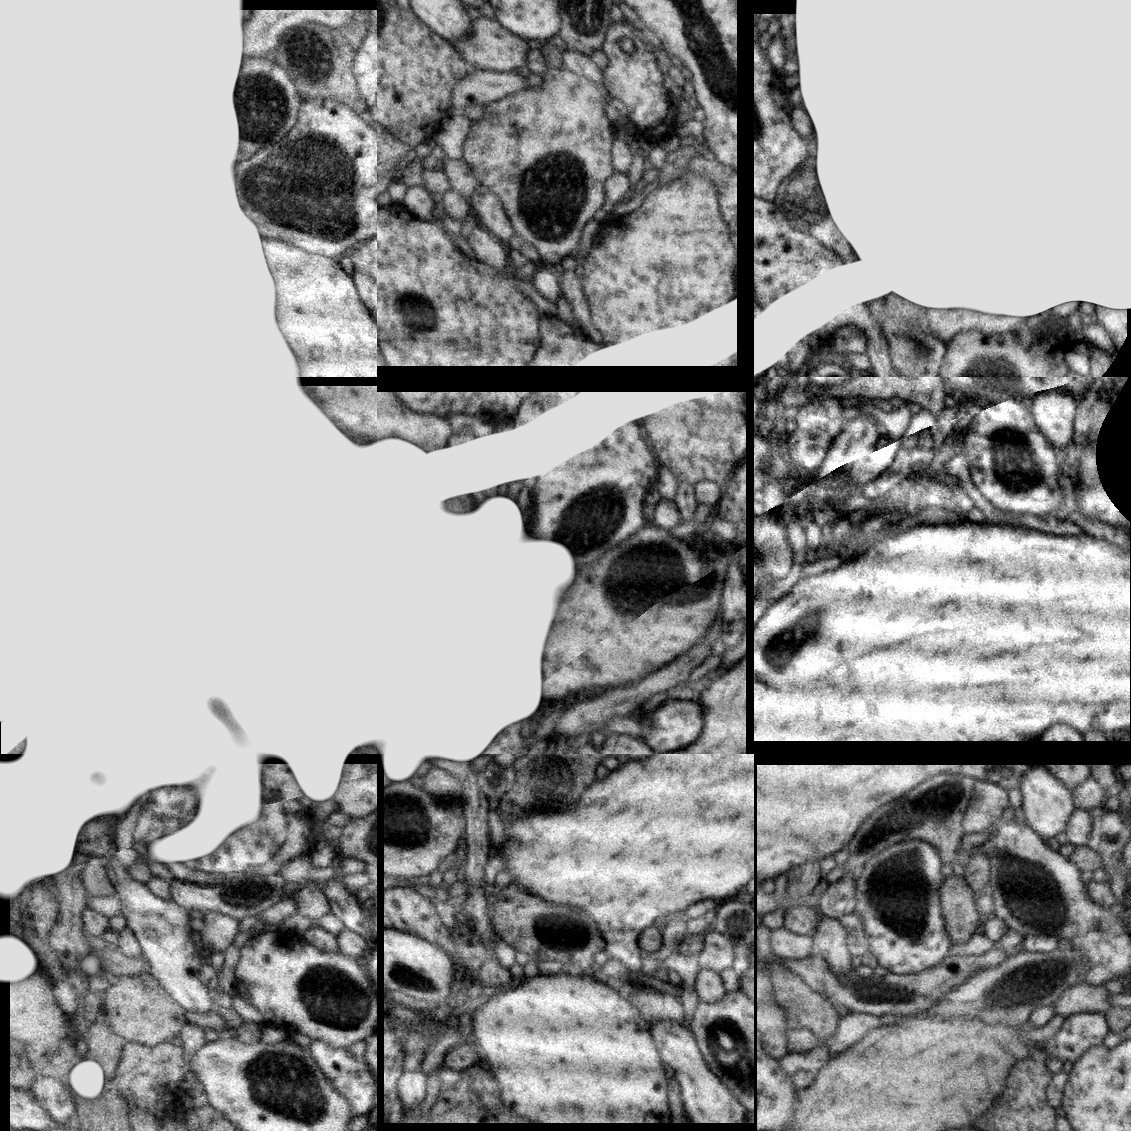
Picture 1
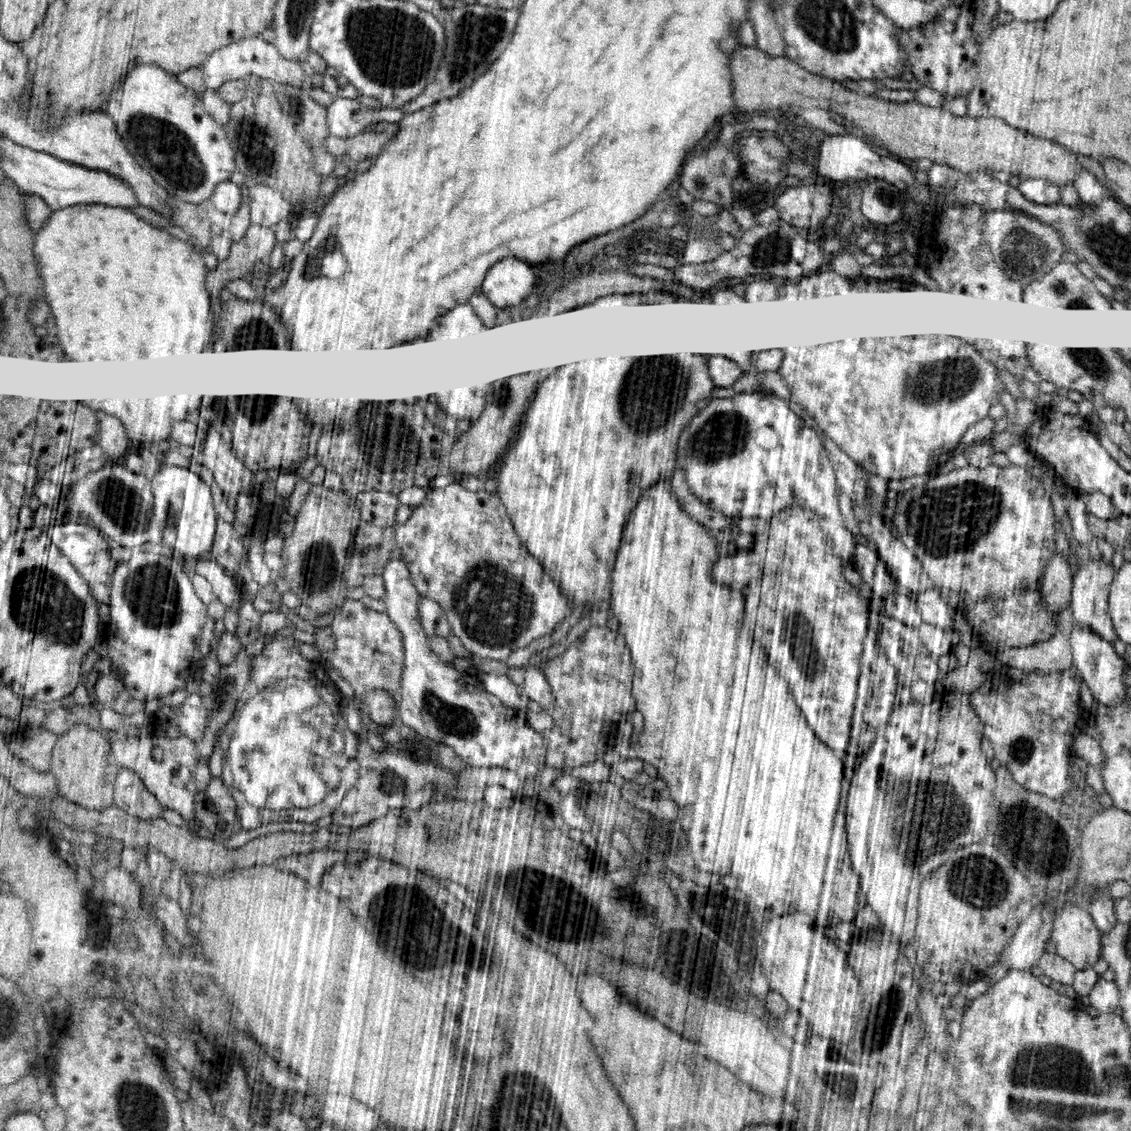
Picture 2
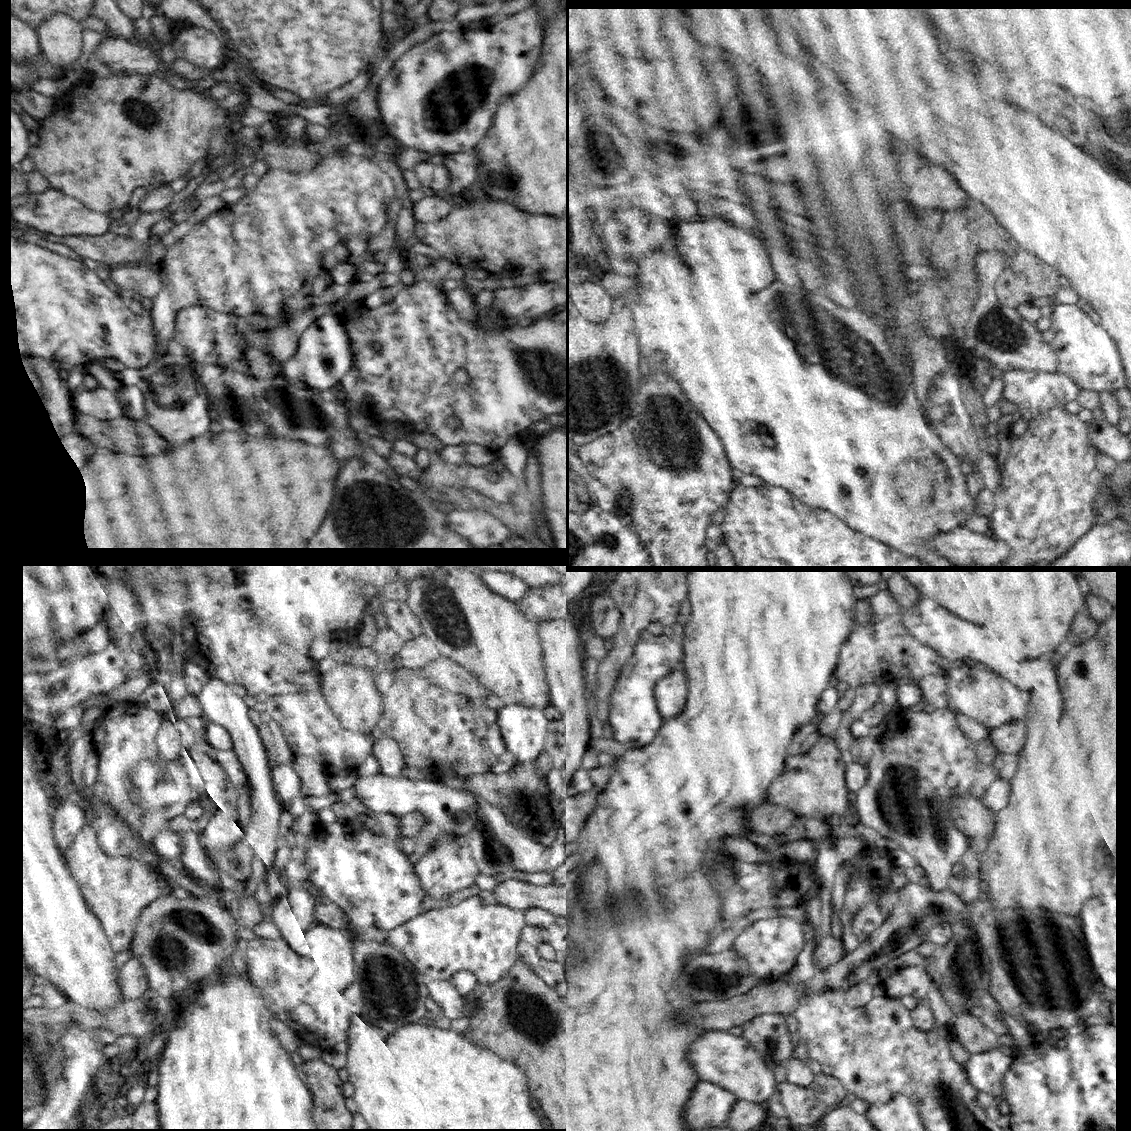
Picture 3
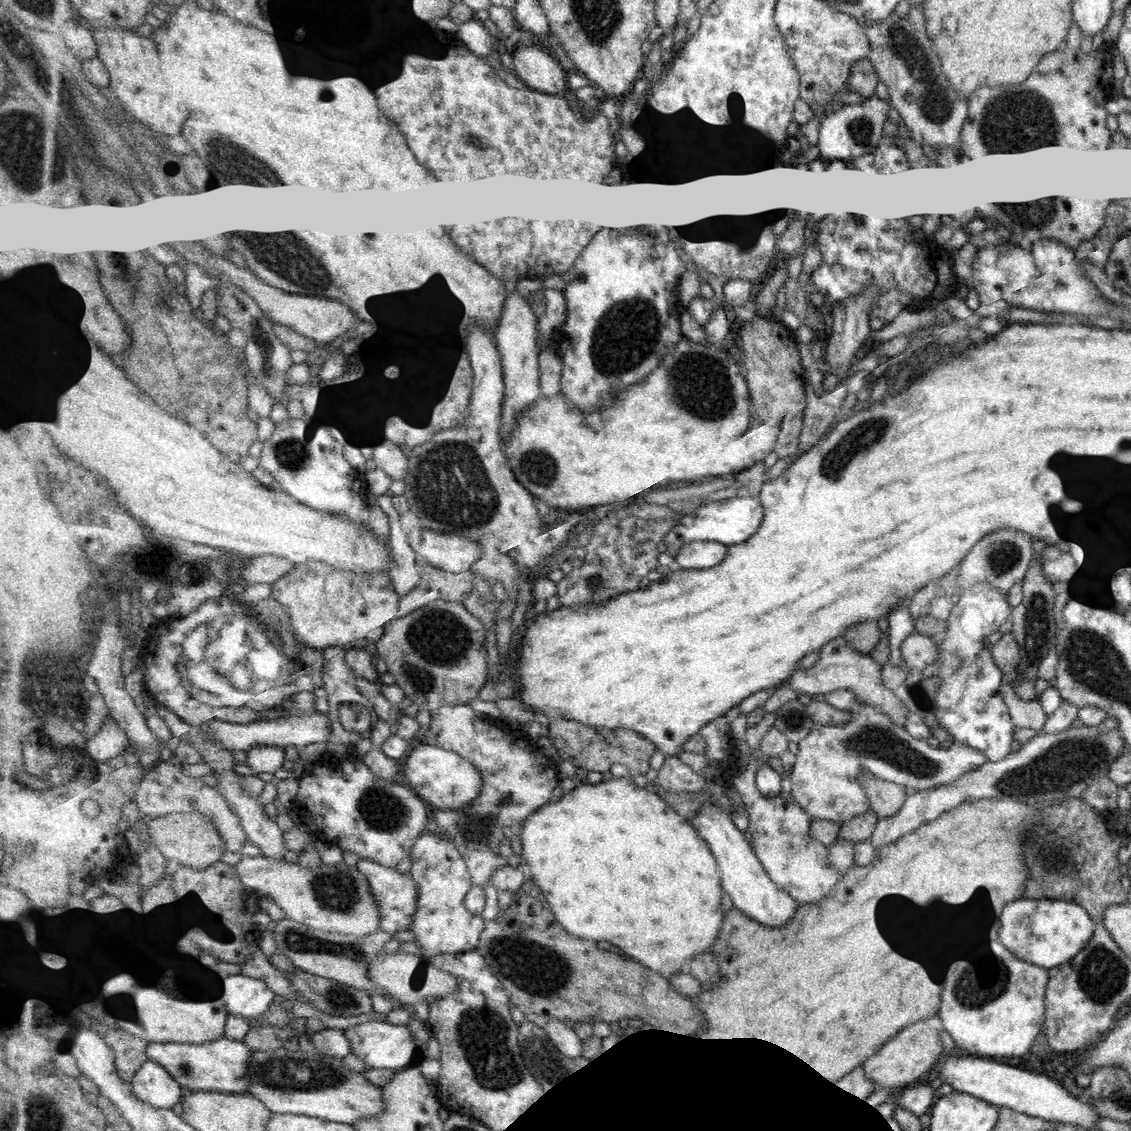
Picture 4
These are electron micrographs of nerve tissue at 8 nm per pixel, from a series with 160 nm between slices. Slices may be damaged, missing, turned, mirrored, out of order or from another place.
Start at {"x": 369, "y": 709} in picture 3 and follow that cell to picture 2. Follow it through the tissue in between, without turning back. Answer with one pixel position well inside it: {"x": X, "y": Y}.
{"x": 82, "y": 762}

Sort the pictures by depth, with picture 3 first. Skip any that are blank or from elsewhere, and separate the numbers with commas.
3, 4, 1, 2

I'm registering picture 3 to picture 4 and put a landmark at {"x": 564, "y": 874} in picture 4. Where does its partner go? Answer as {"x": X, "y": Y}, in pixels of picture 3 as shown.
{"x": 456, "y": 1077}

